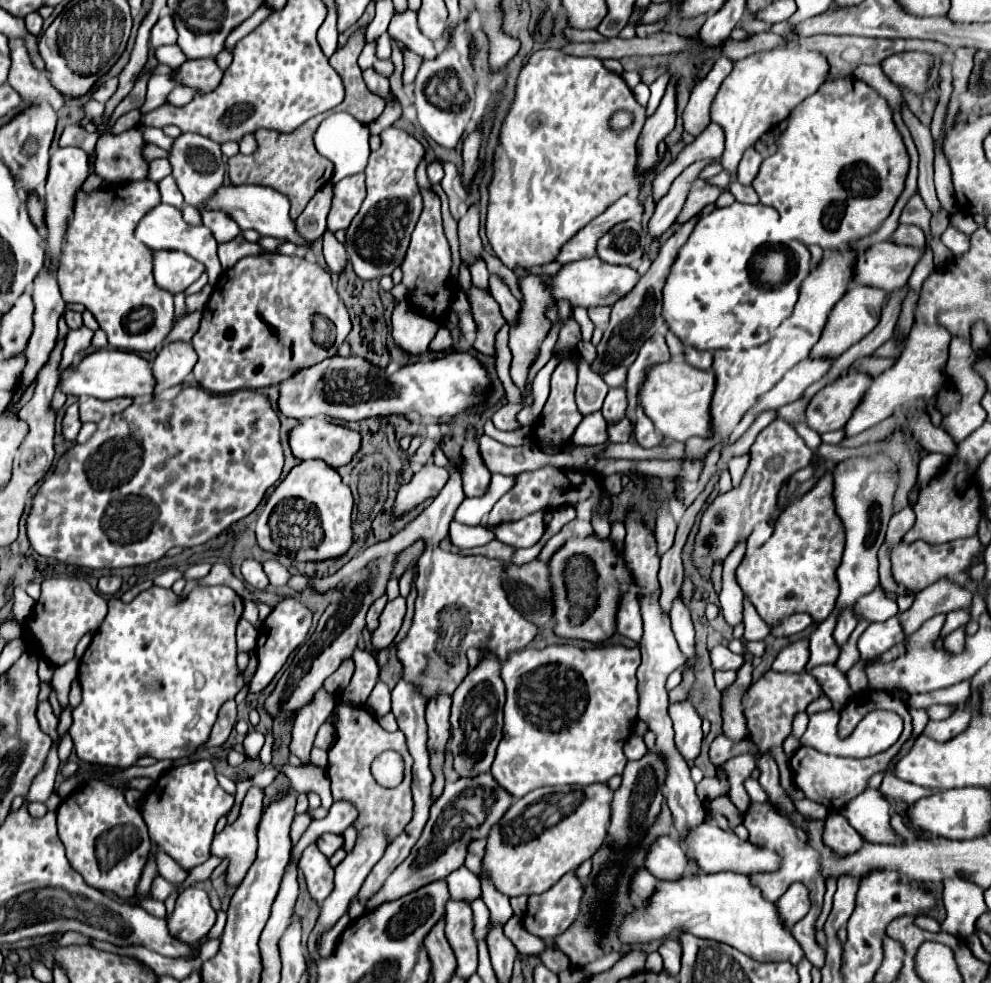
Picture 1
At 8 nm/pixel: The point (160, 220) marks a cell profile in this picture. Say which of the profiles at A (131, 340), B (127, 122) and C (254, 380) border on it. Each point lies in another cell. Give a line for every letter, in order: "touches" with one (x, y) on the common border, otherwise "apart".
A: touches (136, 226)
B: apart
C: touches (218, 278)

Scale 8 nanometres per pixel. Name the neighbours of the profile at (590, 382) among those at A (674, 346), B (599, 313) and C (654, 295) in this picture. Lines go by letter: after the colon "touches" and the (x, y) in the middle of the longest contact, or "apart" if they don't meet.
A: apart
B: apart
C: touches (593, 371)

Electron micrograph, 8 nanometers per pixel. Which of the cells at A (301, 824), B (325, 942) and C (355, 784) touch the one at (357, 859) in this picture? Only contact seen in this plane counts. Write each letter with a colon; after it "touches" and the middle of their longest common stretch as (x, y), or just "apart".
A: apart
B: touches (323, 931)
C: touches (380, 827)

